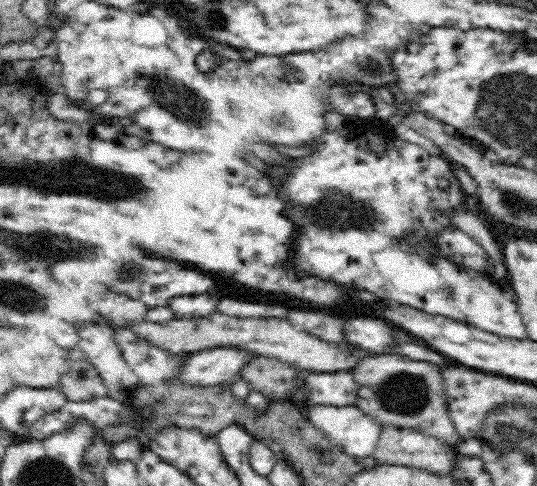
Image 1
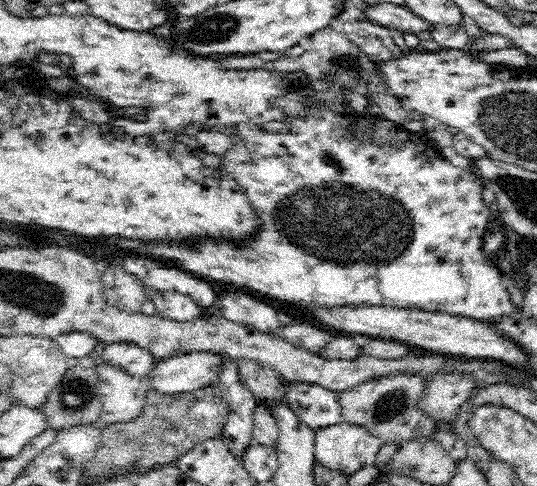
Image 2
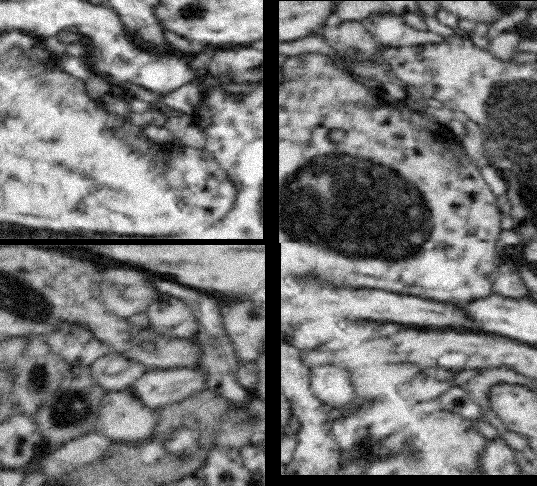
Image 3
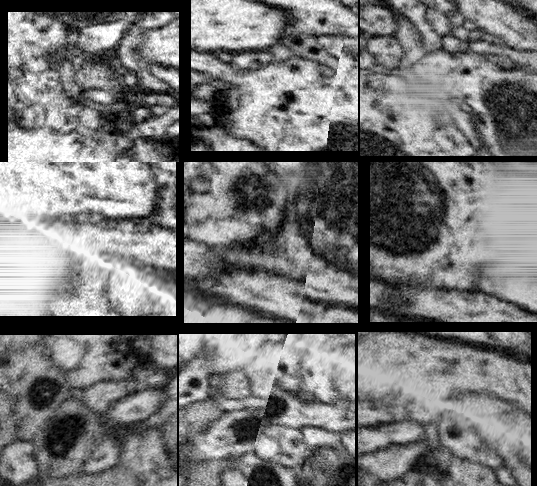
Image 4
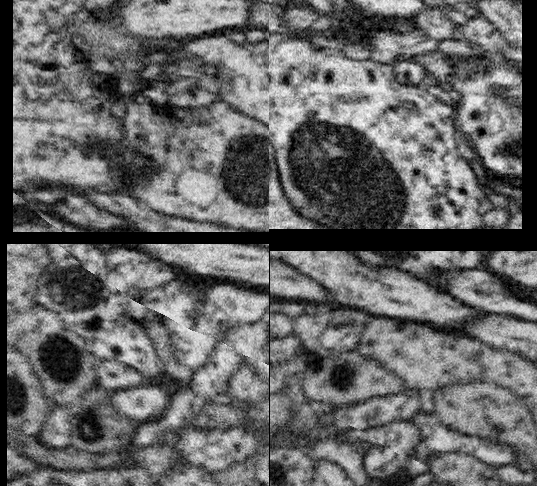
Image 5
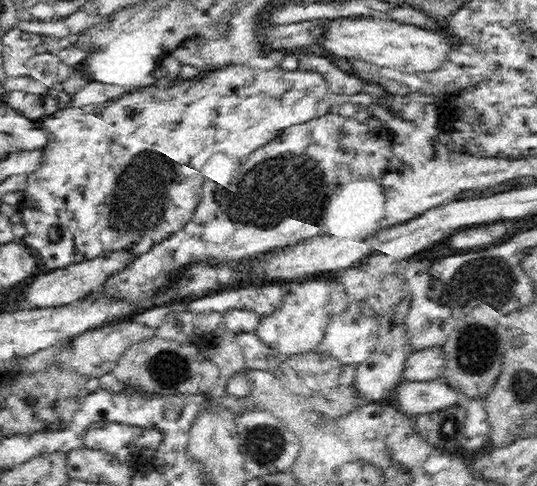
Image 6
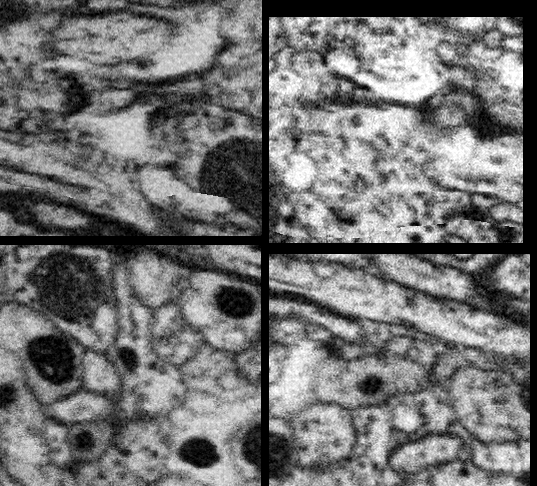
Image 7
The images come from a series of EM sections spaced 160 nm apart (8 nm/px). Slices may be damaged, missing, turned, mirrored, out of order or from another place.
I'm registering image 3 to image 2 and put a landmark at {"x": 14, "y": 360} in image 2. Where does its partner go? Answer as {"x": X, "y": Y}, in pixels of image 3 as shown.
{"x": 6, "y": 369}

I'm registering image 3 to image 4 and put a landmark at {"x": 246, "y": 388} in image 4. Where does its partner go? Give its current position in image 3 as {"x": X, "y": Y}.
{"x": 247, "y": 378}

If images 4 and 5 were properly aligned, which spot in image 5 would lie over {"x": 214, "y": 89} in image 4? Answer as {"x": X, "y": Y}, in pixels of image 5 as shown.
{"x": 211, "y": 74}

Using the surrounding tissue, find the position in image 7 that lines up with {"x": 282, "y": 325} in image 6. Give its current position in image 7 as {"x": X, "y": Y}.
{"x": 248, "y": 327}

